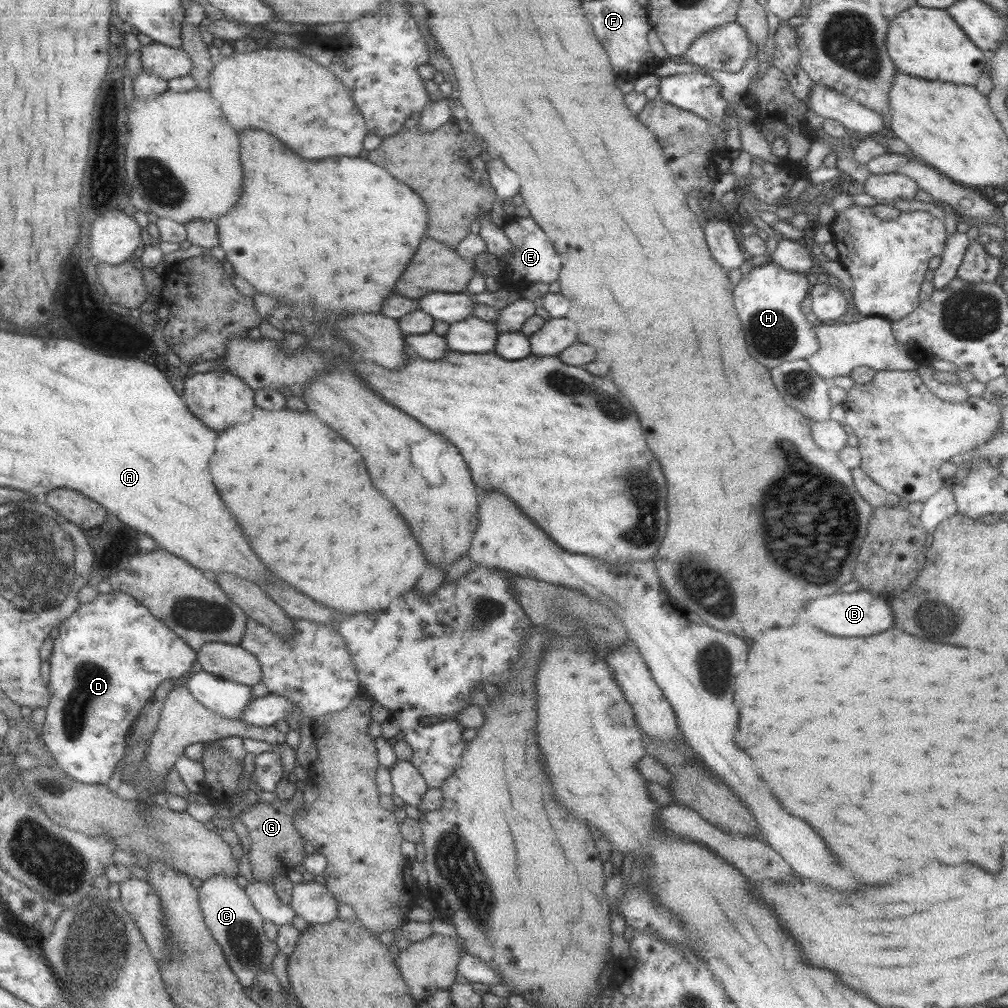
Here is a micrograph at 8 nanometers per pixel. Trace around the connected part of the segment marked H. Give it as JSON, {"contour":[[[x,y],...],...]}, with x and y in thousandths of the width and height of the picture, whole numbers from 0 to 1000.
{"contour":[[[765,260],[747,265],[726,288],[729,310],[737,321],[741,351],[763,366],[776,359],[800,356],[813,345],[808,325],[794,307],[795,299],[802,294],[800,273],[777,268]]]}

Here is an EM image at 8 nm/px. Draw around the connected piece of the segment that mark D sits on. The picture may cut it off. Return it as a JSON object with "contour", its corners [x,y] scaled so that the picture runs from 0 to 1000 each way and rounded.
{"contour":[[[112,585],[108,589],[96,589],[91,597],[79,599],[78,603],[58,621],[58,629],[53,634],[52,639],[53,645],[51,652],[48,654],[50,664],[49,677],[46,680],[50,691],[46,700],[44,715],[39,720],[39,733],[55,754],[55,760],[59,761],[66,770],[82,778],[104,779],[110,772],[116,756],[123,752],[123,739],[130,726],[129,720],[134,717],[140,702],[150,694],[154,683],[160,677],[170,674],[174,675],[189,667],[190,659],[194,656],[194,647],[188,643],[186,638],[181,633],[178,633],[167,621],[164,621],[162,616],[154,613],[146,603],[134,596],[130,591]]]}

